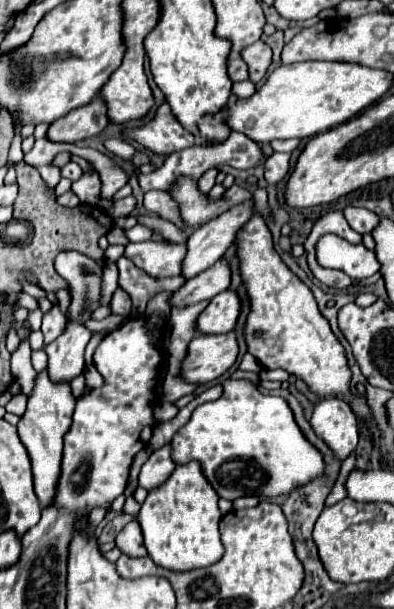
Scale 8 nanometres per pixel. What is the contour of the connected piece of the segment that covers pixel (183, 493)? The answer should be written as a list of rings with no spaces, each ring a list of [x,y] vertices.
[[[198,460],[178,464],[164,484],[148,492],[138,514],[148,556],[168,570],[194,570],[218,562],[224,554],[218,532],[220,518],[218,494],[206,480]]]

